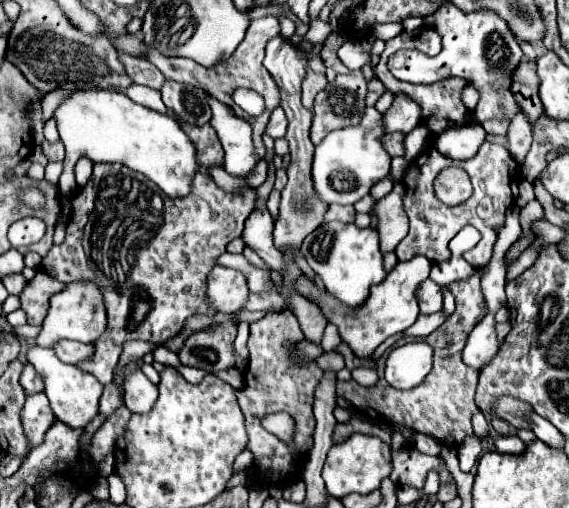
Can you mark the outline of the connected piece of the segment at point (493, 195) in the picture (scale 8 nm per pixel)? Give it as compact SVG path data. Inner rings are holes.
M485 141L479 147L477 155L471 159L465 159L465 161L449 159L449 157L441 155L435 147L427 147L411 163L409 173L403 179L403 185L405 185L403 203L405 203L405 211L407 211L411 229L409 229L407 237L397 245L399 261L407 261L413 255L425 255L431 261L447 261L451 257L449 241L461 231L461 227L473 225L481 231L481 241L477 243L475 249L463 253L463 259L475 269L481 267L483 263L489 263L493 245L497 241L497 231L505 223L505 211L511 207L513 197L517 197L517 193L513 191L513 181L517 181L517 179L519 179L519 165L503 145L493 145L493 143ZM453 165L463 167L469 173L471 183L473 183L473 195L457 207L447 207L435 196L433 181L445 167L453 167Z

